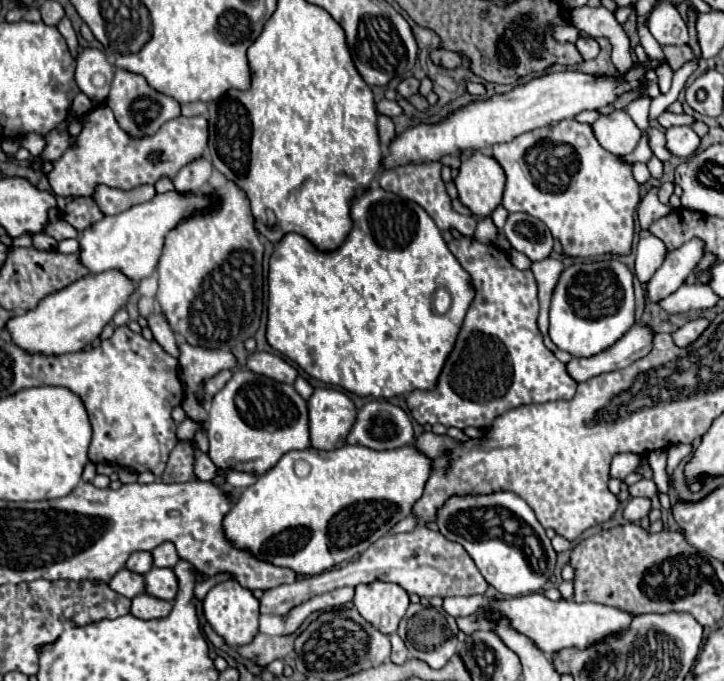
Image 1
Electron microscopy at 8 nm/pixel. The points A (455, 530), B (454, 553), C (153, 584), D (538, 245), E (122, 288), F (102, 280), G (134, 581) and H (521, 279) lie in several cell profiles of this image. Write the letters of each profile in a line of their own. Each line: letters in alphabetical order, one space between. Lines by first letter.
A
B
C
D
E F
G
H

